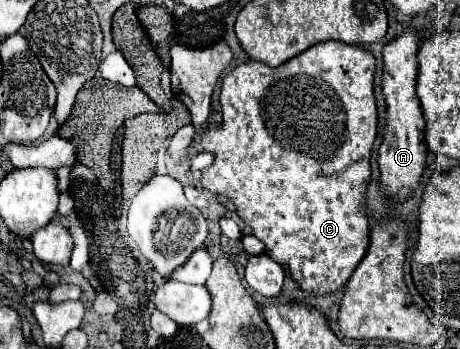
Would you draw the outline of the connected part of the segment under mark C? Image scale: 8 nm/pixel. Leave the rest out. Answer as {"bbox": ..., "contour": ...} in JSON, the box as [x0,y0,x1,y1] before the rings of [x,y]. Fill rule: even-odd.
{"bbox":[201,41,377,295],"contour":[[[341,41],[317,43],[277,69],[247,61],[223,77],[221,127],[201,135],[203,151],[213,155],[213,163],[203,169],[203,187],[233,201],[239,217],[265,243],[265,253],[287,267],[303,291],[315,295],[341,289],[369,247],[363,203],[371,147],[377,137],[373,77],[375,57],[359,45]]]}

